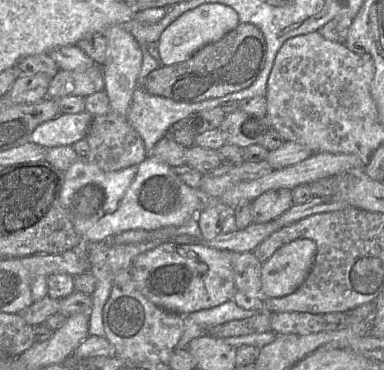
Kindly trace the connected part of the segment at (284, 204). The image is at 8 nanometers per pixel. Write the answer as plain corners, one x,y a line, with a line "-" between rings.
279,188
261,194
252,202
252,222
270,222
294,205
290,189

